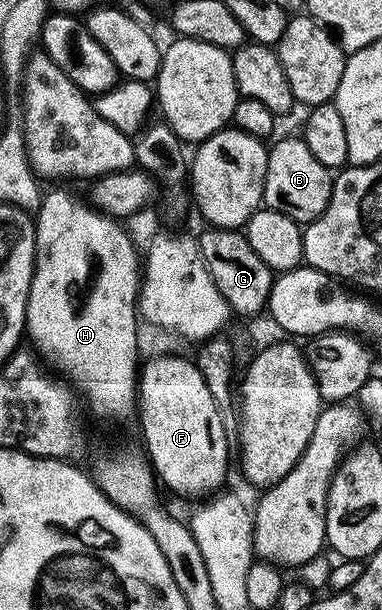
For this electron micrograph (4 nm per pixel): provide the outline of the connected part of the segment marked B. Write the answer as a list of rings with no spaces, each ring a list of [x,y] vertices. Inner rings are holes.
[[[300,136],[274,140],[268,146],[264,208],[274,209],[298,223],[314,221],[327,207],[333,190],[334,174],[315,155]]]

